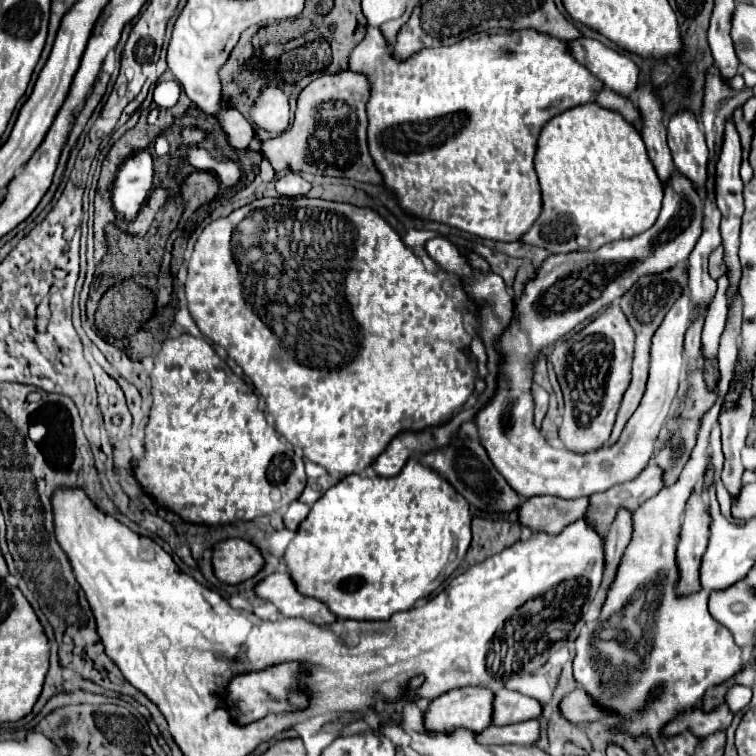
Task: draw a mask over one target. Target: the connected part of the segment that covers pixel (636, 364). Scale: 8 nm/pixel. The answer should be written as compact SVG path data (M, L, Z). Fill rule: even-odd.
M675 264L673 268L661 272L661 274L647 274L647 276L641 276L621 298L619 298L619 306L621 310L625 312L631 328L635 330L635 336L637 336L637 342L635 342L635 358L633 358L633 378L631 378L631 384L629 388L625 390L625 396L621 400L621 406L619 406L619 412L617 412L617 422L615 422L615 428L609 436L609 446L615 444L619 440L619 434L623 432L627 420L631 418L631 414L637 410L637 406L641 404L641 398L643 398L643 392L645 392L645 384L647 384L647 376L649 376L649 350L651 350L651 338L655 334L655 330L659 328L659 324L663 322L665 314L671 310L671 306L677 302L677 298L687 290L687 278L689 278L689 272L687 272L687 264Z

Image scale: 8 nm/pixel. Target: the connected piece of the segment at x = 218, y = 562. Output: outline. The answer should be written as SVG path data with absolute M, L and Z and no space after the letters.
M219 540L213 546L213 572L225 584L241 584L247 578L253 578L261 566L261 552L247 540Z

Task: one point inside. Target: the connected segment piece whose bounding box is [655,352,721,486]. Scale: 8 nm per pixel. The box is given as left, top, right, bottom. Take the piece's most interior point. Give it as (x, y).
(694, 398)

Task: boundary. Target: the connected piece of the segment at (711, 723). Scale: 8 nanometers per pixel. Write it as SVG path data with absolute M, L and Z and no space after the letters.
M723 704L719 706L719 712L701 712L699 708L691 708L675 716L671 722L663 726L663 736L677 736L681 732L691 732L693 736L709 736L709 732L717 732L719 728L729 728L733 720L731 710Z

